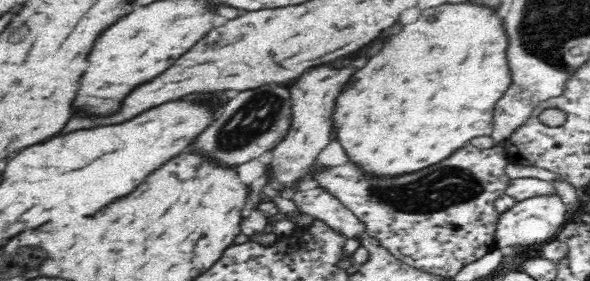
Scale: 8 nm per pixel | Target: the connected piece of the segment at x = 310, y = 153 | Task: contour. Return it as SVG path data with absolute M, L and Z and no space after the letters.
M322 64L306 70L302 78L290 86L292 99L292 122L286 138L272 149L273 159L268 166L271 182L285 187L297 180L317 160L320 151L328 144L329 134L334 127L334 106L350 80L352 68L336 68L334 64Z

